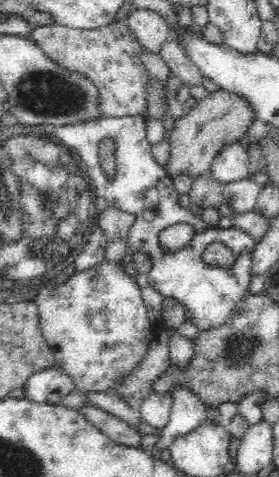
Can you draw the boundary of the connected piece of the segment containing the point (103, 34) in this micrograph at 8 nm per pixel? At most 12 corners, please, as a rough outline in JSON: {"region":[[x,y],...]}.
{"region":[[126,22],[35,26],[53,64],[87,78],[103,118],[145,116],[148,49]]}

